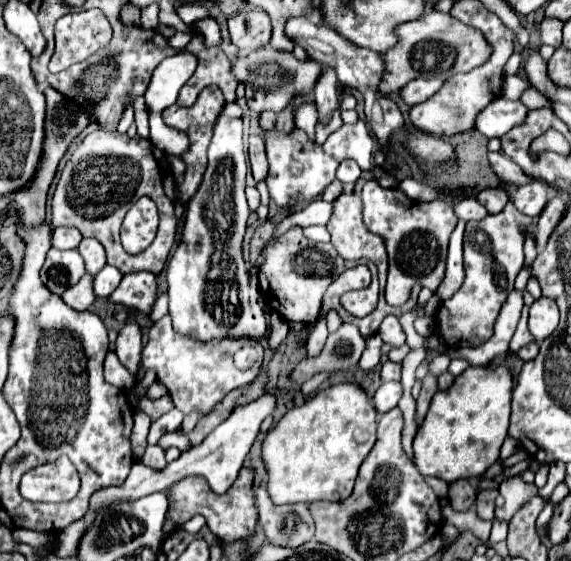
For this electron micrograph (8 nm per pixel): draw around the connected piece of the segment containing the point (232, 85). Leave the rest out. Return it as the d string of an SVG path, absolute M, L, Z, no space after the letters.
M195 34L195 38L183 48L183 52L195 54L199 64L197 64L195 74L191 76L179 92L176 101L178 106L191 106L197 100L197 94L209 84L219 86L227 102L235 102L237 80L229 72L231 62L221 48L213 46L213 48L207 50L207 46L203 42L203 36Z

